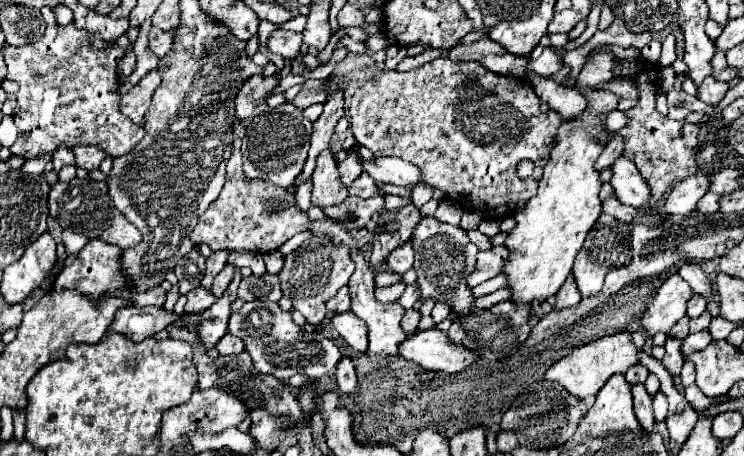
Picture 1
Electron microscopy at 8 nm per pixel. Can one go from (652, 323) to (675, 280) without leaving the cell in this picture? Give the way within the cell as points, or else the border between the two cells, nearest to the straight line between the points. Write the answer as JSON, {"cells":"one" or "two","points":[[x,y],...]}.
{"cells":"one","points":[[659,302]]}

